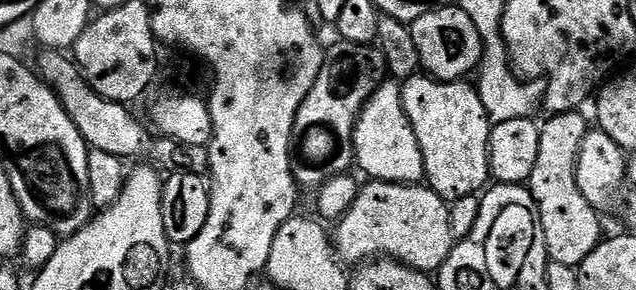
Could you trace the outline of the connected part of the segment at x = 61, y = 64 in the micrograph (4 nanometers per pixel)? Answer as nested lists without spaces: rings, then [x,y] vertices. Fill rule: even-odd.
[[[55,50],[40,51],[37,71],[41,79],[55,91],[63,109],[73,118],[73,126],[81,130],[81,138],[85,138],[88,149],[105,150],[105,154],[113,154],[124,162],[150,162],[160,173],[192,172],[201,177],[208,175],[207,148],[201,146],[185,146],[181,142],[171,140],[167,136],[146,136],[139,125],[137,117],[131,113],[132,109],[125,104],[118,104],[112,100],[104,100],[96,92],[92,92],[83,77],[83,72],[74,59],[65,57]]]

